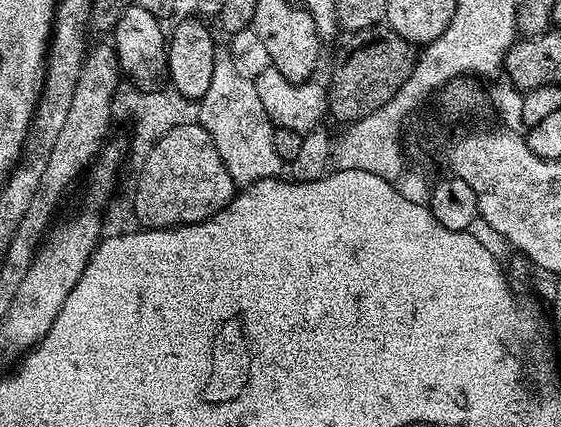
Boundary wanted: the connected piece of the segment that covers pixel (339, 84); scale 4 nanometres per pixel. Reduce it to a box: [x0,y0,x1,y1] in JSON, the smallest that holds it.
[326,26,418,122]

